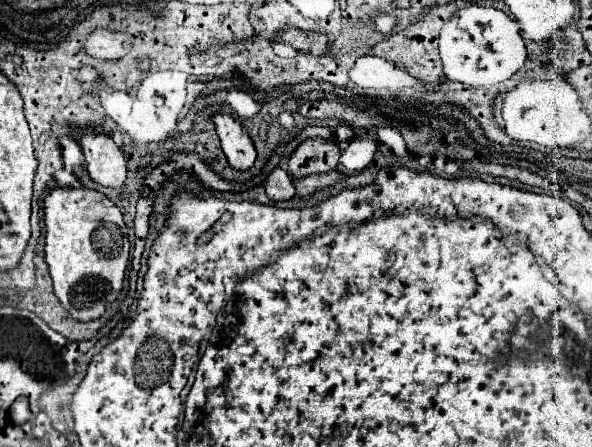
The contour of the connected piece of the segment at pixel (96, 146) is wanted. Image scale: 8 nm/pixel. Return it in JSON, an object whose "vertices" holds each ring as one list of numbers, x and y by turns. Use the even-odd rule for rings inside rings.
{"vertices":[[89,128,81,132,79,144,85,154,89,176,101,186,121,188,127,176,127,166,125,156,113,138]]}

